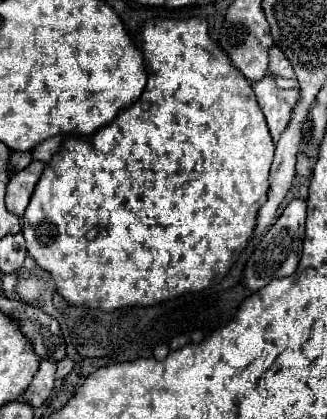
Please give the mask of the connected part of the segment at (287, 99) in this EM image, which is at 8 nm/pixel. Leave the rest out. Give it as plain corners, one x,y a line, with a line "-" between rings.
265,75
261,81
253,83
255,97
259,101
259,107
267,119
271,139
277,143
281,133
287,129
295,103
299,99
299,87
293,89
279,89
275,87
271,75

